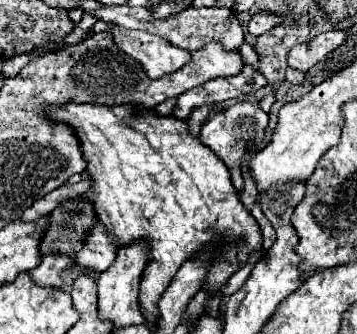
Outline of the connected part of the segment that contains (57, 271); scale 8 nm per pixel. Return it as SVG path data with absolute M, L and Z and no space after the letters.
M51 254L51 256L43 256L41 264L33 270L29 270L27 274L33 278L33 282L41 284L41 286L55 286L55 288L63 288L67 290L71 286L71 282L81 276L81 274L91 274L93 278L97 278L97 272L91 270L81 270L81 266L73 266L73 270L69 274L65 274L65 266L69 266L69 258L61 258Z

